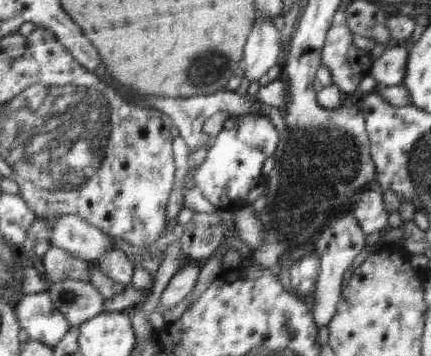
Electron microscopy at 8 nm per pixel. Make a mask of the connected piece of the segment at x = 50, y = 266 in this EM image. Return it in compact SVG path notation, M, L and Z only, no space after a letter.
M50 245L42 258L42 264L46 269L47 277L51 284L69 279L88 282L90 279L90 270L88 268L91 266L91 261L74 257L68 250L59 248L58 246Z

